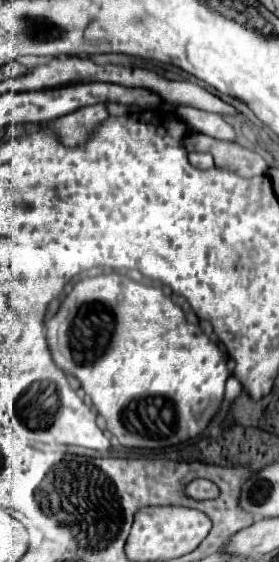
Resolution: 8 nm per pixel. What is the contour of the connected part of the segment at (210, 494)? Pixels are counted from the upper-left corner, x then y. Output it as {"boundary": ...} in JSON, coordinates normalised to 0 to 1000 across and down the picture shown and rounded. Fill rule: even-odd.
{"boundary":[[[699,852],[677,859],[677,884],[692,888],[778,888],[785,867],[749,852]]]}

